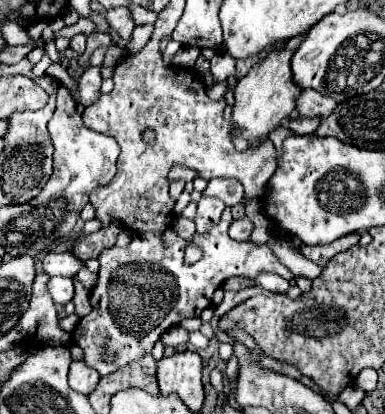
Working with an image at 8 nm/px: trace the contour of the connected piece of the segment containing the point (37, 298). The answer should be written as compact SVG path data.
M41 273L33 281L33 295L31 305L19 319L19 327L25 337L33 337L43 345L69 345L71 335L59 327L57 309L53 305L53 299L47 293L47 281L49 275Z

